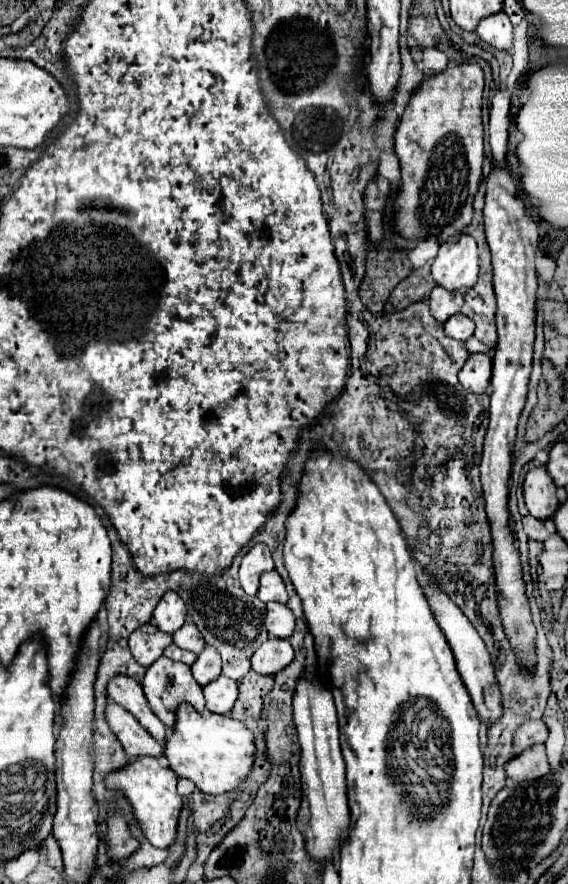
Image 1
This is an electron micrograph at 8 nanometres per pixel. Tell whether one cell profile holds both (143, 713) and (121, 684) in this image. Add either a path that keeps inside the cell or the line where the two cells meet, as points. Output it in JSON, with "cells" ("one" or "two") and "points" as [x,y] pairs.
{"cells":"one","points":[[135,696]]}

